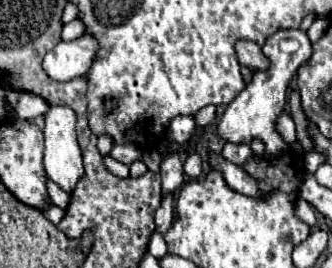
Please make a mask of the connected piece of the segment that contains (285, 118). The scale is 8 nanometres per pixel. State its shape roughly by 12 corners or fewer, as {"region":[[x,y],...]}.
{"region":[[281,114],[277,130],[285,142],[295,142],[295,124],[289,114]]}

